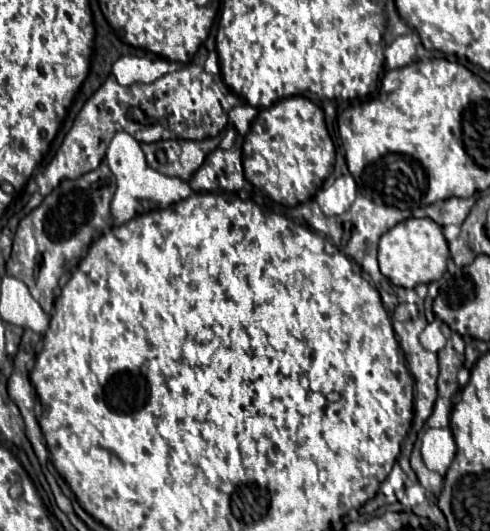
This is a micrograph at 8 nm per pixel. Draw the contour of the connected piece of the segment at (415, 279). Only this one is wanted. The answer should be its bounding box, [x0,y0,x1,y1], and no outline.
[378,218,448,288]

